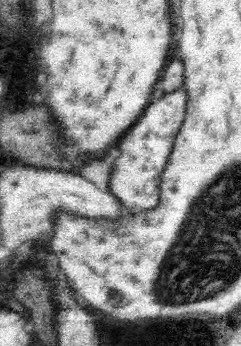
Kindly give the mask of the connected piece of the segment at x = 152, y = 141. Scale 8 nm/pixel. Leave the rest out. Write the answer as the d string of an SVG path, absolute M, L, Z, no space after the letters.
M184 88L165 93L147 106L136 125L117 143L121 155L115 159L110 172L109 190L121 200L127 214L135 215L159 205L162 173L174 152L176 137L184 126L188 114L187 102L188 95Z

